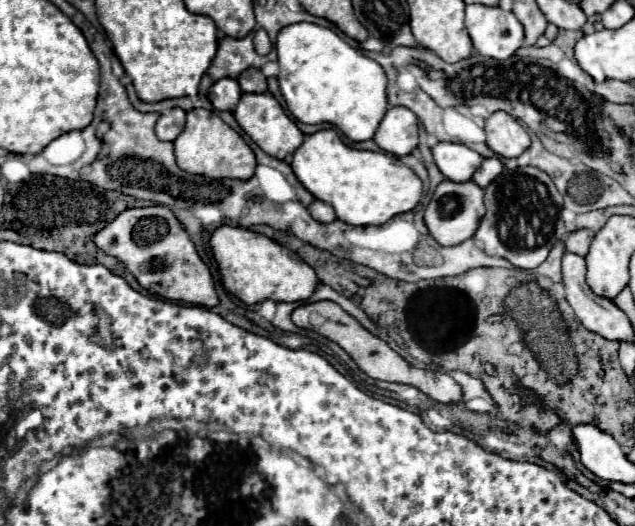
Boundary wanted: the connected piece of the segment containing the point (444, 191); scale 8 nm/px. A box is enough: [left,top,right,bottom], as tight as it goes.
[424,181,484,245]

